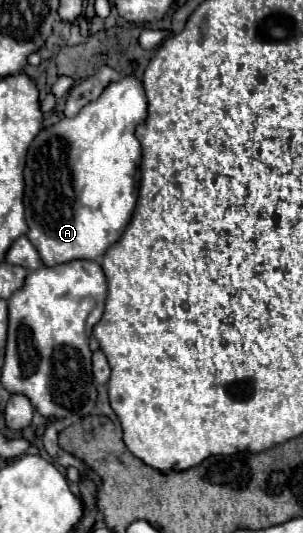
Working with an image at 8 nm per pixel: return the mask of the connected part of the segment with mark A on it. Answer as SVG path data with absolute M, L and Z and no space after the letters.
M125 75L119 81L113 81L107 85L107 89L101 93L101 97L89 105L85 105L75 117L65 117L59 123L51 125L51 127L43 127L39 131L39 135L33 139L33 143L29 145L27 151L27 161L25 161L25 219L29 225L29 233L27 237L31 237L31 243L35 245L35 249L39 249L39 255L43 259L45 265L51 265L51 261L71 261L71 257L87 257L87 259L99 259L109 247L111 241L115 241L115 237L119 237L119 233L123 233L123 229L127 227L127 221L131 219L131 213L135 209L135 201L137 201L137 193L139 193L139 163L141 163L141 145L135 137L135 129L137 125L145 123L147 119L147 97L143 91L143 83L133 77L133 75Z

